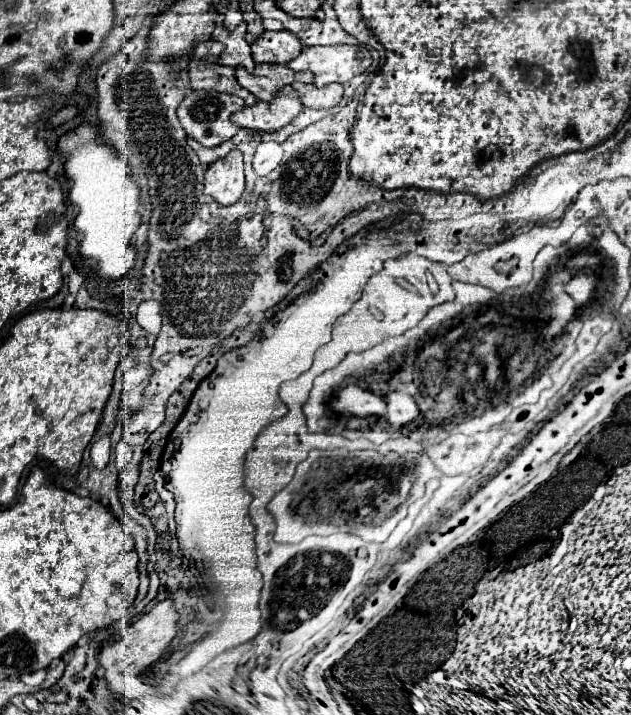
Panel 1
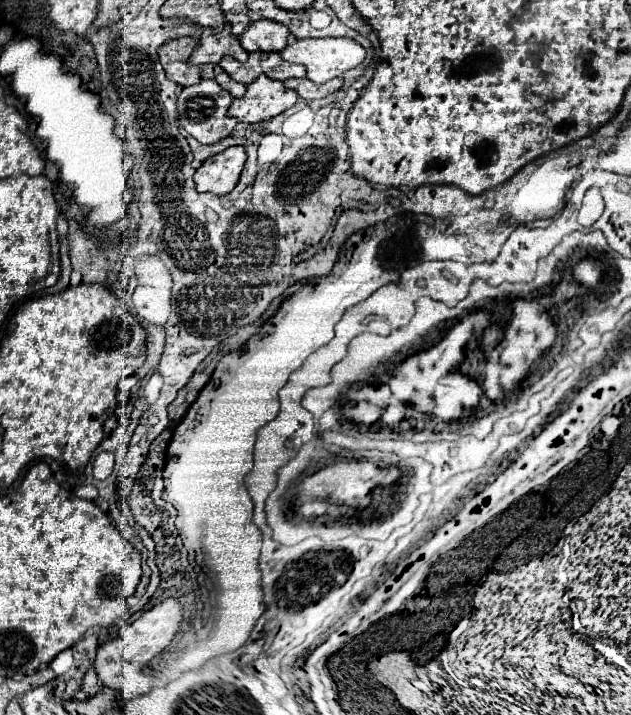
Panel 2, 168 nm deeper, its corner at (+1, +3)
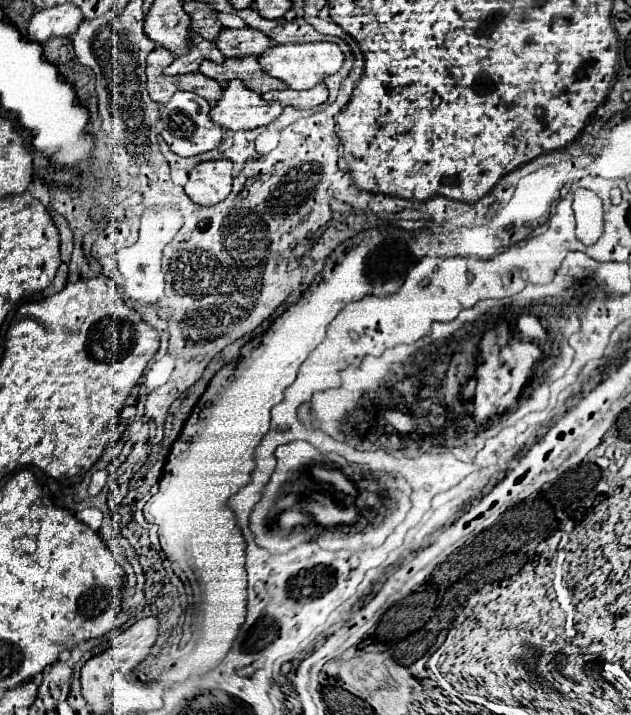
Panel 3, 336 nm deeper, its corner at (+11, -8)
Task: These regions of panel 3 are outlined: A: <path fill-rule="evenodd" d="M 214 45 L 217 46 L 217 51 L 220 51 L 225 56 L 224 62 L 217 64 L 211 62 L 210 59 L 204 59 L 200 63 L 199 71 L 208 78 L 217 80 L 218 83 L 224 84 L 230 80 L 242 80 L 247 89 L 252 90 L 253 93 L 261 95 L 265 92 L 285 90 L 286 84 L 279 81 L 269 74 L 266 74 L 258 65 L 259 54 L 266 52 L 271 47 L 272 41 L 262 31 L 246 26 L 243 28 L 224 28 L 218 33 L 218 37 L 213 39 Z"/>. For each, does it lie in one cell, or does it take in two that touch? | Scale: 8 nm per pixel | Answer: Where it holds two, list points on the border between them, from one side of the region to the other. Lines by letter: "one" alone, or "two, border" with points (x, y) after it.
A: two, border (256, 57), (253, 53), (246, 53), (225, 58)

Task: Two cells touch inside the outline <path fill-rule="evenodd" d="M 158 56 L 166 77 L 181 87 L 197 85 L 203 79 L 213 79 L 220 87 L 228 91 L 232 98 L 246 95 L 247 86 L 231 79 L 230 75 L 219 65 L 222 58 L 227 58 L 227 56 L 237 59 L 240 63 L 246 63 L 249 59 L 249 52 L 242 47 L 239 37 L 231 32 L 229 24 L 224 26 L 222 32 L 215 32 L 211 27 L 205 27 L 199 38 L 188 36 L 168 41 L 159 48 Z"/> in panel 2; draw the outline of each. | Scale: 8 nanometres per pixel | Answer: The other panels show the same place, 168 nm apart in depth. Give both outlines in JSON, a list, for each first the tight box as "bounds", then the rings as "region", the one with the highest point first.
[{"bounds":[189,24,249,65],"region":[[[229,24],[224,26],[222,32],[205,27],[199,36],[199,46],[193,51],[189,62],[193,65],[219,64],[222,58],[227,56],[246,63],[249,52],[242,47],[239,37],[231,32]]]},{"bounds":[159,37,247,98],"region":[[[181,37],[164,43],[159,48],[159,61],[166,77],[181,87],[197,85],[203,79],[213,79],[228,91],[232,98],[244,97],[247,86],[237,83],[219,64],[193,65],[189,59],[199,46],[199,38]]]}]

